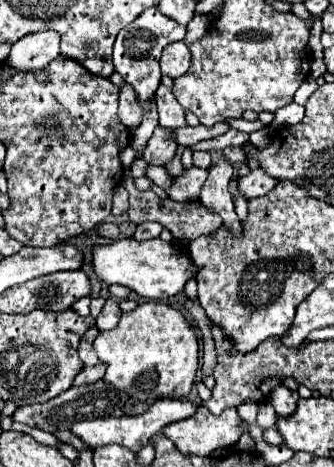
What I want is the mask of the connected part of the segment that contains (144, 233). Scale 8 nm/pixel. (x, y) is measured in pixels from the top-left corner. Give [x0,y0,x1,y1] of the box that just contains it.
[135,223,161,241]

